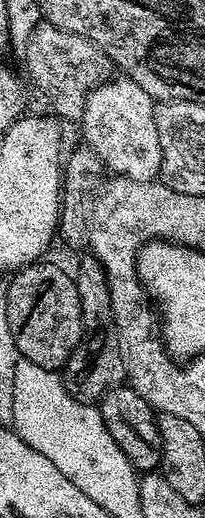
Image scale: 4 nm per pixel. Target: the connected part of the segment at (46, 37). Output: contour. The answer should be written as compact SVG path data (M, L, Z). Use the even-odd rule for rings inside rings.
M45 20L39 21L32 36L28 36L24 61L32 86L34 81L35 88L44 97L50 98L50 110L62 120L81 119L87 94L101 82L107 81L112 74L110 58L99 46L76 32L56 28Z

